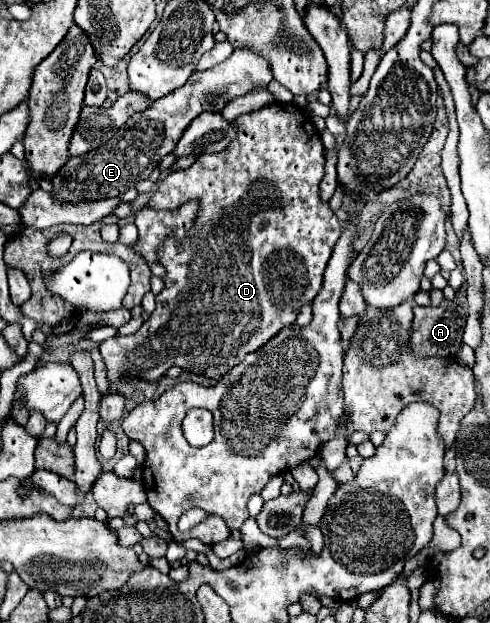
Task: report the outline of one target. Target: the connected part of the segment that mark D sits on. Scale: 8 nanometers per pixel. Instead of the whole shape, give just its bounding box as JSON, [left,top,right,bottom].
[98,102,340,384]

